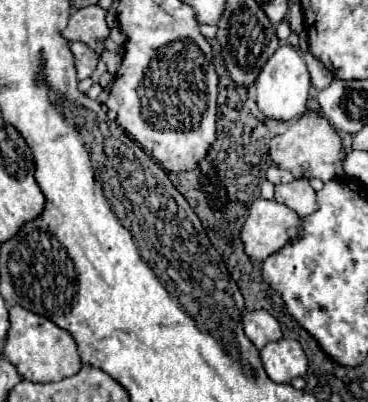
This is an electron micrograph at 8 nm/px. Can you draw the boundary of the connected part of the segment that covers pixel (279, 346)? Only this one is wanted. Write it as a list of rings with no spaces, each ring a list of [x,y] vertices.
[[[289,338],[269,342],[261,350],[261,360],[267,376],[277,384],[291,382],[293,378],[303,376],[307,372],[307,357],[301,344]]]

